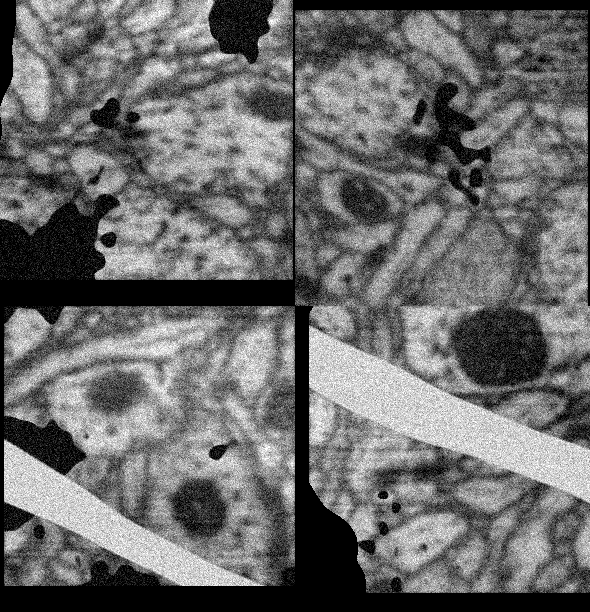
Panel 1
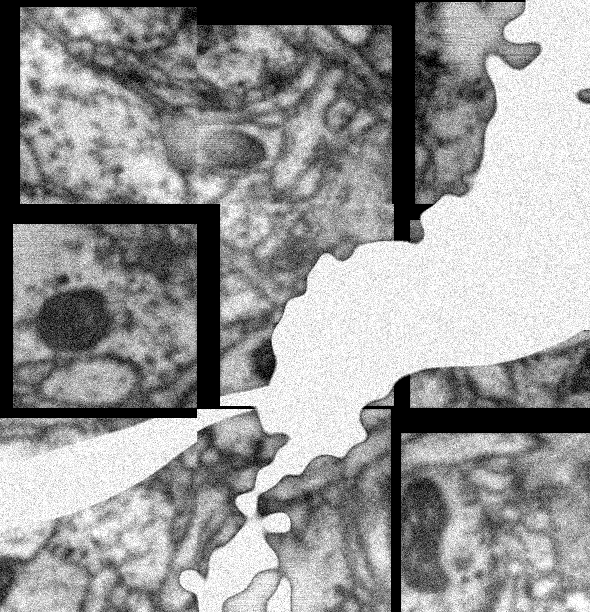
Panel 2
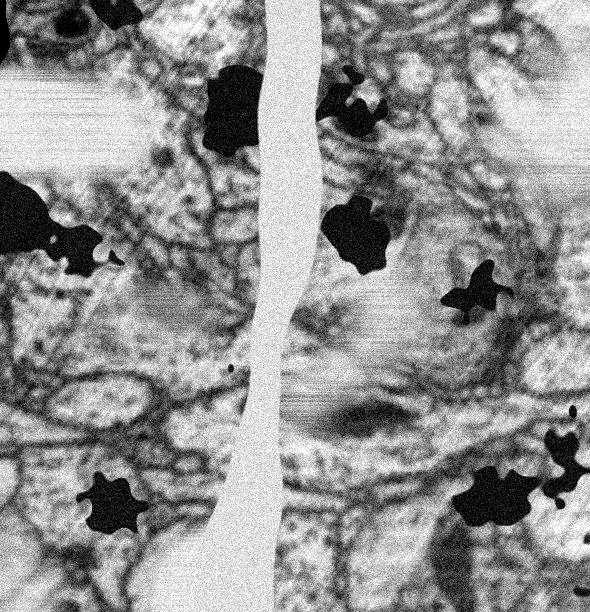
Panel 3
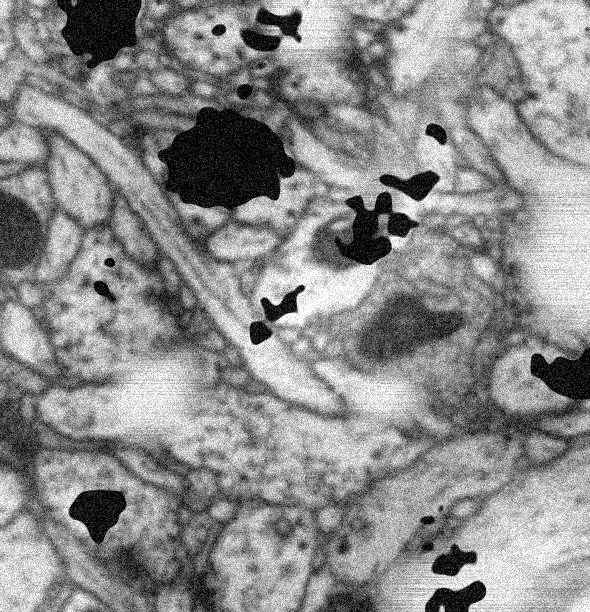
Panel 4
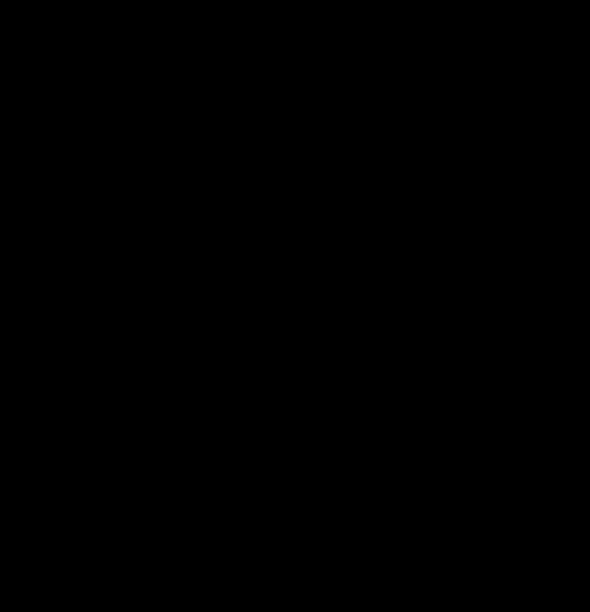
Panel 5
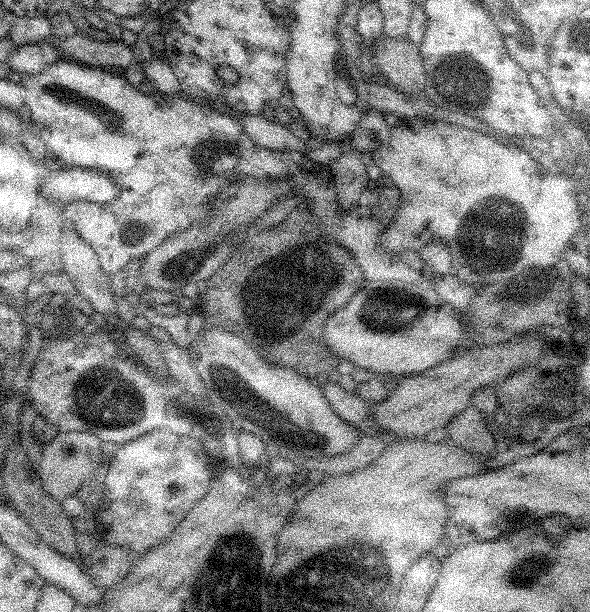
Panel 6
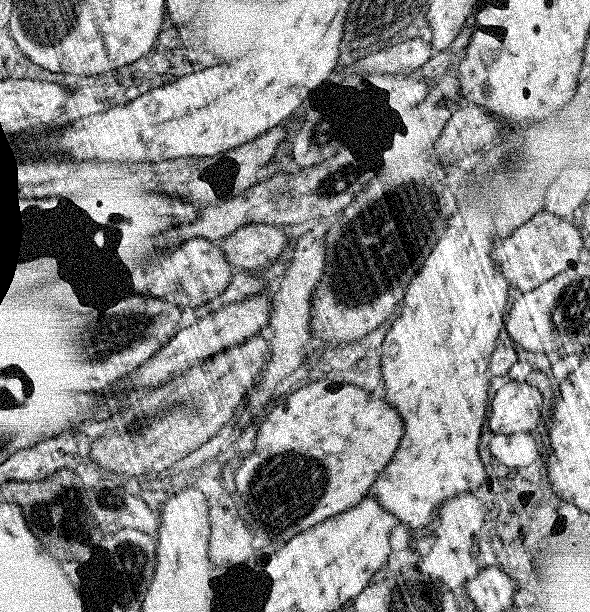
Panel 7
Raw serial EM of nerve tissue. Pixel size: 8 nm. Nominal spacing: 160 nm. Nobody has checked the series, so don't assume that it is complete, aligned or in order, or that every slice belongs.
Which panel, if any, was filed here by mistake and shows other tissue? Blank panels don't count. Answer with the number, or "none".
7

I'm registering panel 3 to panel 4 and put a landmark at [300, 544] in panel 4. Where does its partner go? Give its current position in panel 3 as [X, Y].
[332, 539]

